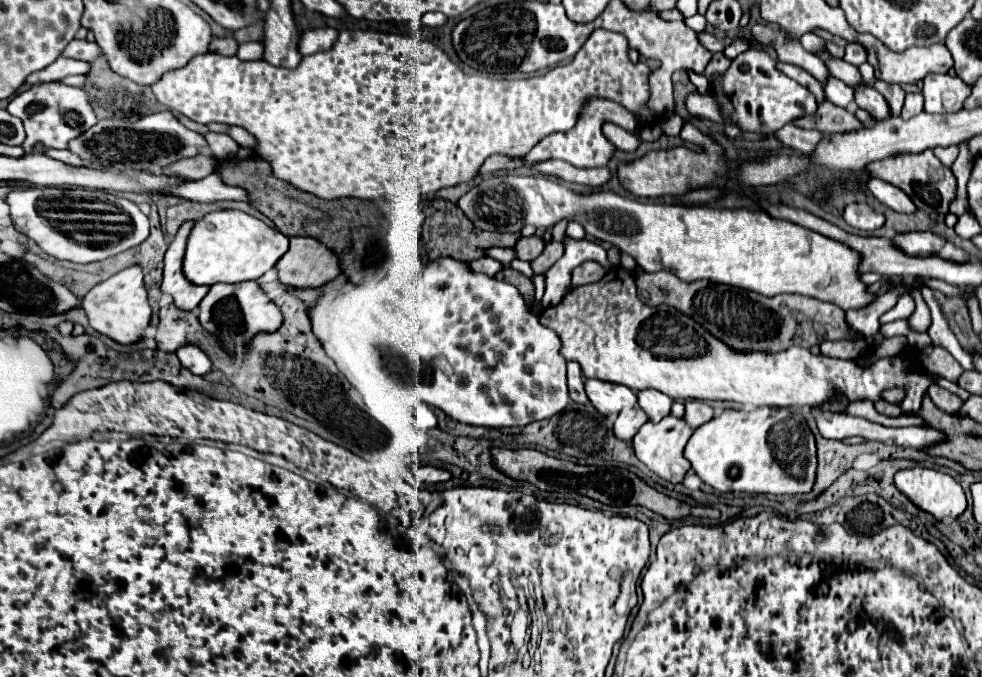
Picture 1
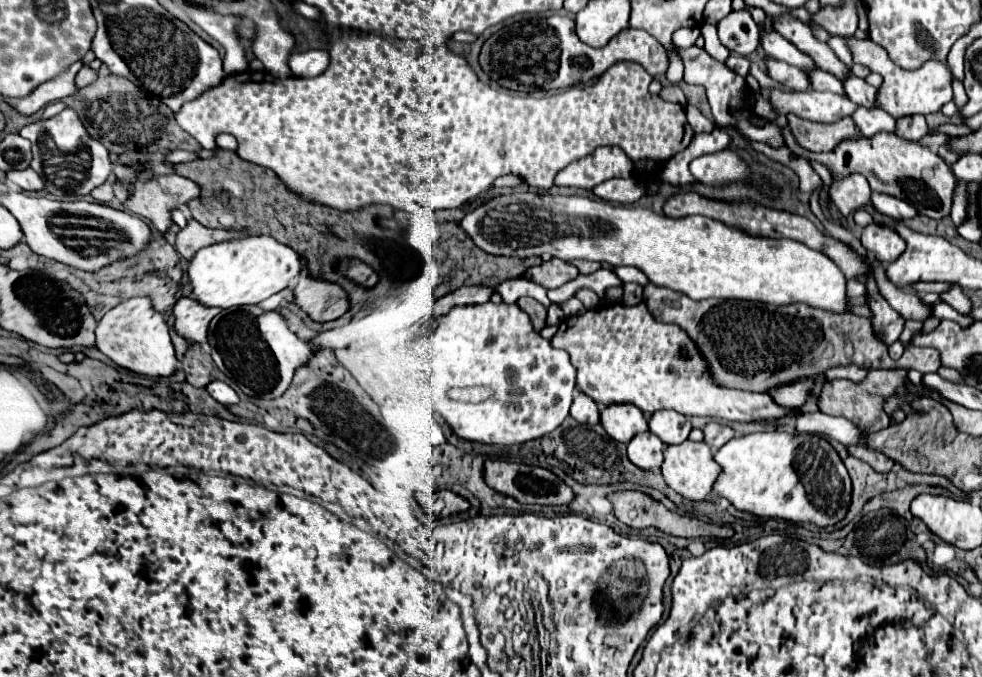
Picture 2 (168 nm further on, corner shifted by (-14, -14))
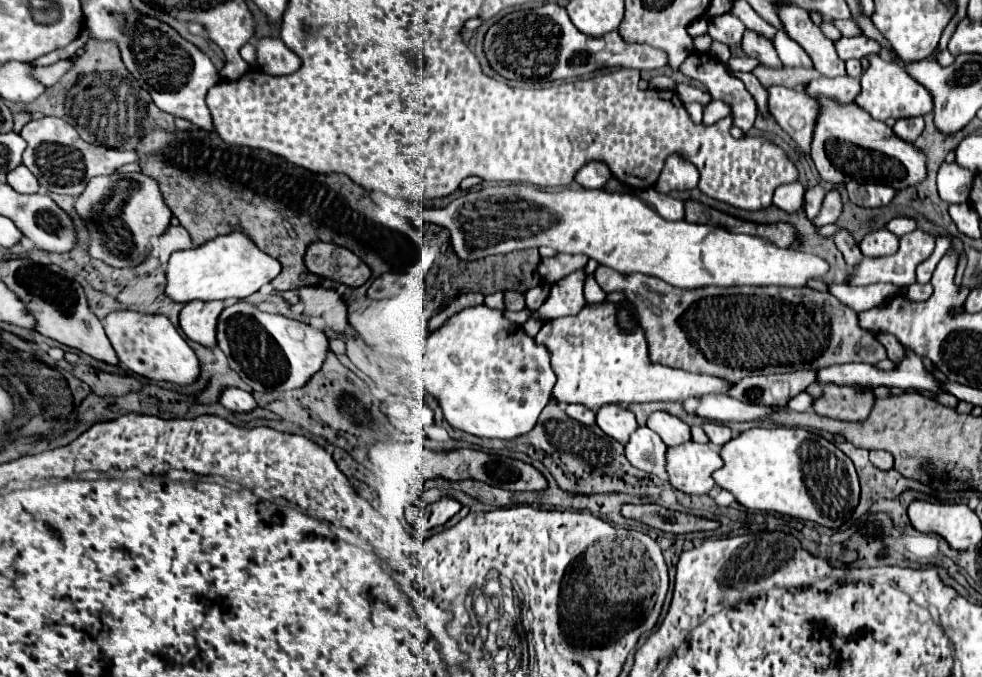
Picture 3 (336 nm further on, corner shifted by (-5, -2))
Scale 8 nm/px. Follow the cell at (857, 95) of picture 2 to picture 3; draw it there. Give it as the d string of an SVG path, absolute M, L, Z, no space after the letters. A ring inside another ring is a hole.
M780 6L776 8L776 14L782 22L784 32L798 42L804 52L810 56L814 68L828 78L846 74L844 60L836 54L834 44L822 34L822 30L812 22L810 14L800 6Z

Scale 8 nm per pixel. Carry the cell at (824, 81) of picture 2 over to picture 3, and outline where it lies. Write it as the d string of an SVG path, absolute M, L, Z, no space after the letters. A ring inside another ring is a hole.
M778 30L776 36L772 38L772 44L778 52L778 58L782 60L784 66L802 66L802 68L812 68L812 62L808 58L808 54L792 42L792 38L786 36L786 32Z

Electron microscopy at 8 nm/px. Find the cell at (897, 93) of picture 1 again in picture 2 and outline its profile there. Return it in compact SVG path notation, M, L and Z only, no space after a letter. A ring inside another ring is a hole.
M913 114L913 116L903 116L897 120L897 128L895 134L903 140L911 140L917 142L919 138L923 138L927 134L927 124L925 118L921 114Z

